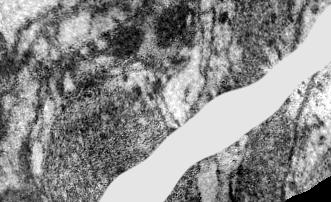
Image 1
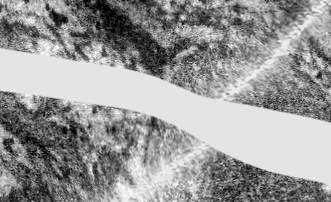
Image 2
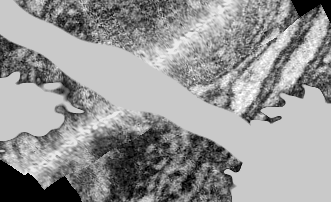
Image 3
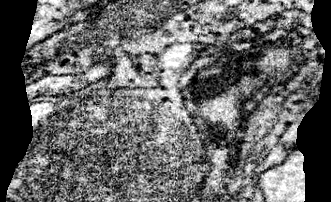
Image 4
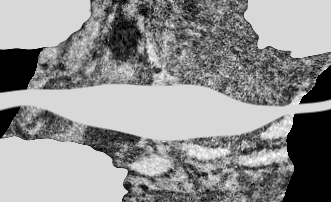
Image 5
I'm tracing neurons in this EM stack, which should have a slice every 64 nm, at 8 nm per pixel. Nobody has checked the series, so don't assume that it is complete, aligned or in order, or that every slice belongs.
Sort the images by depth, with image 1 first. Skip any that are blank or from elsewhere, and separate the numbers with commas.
1, 5, 4, 2, 3

